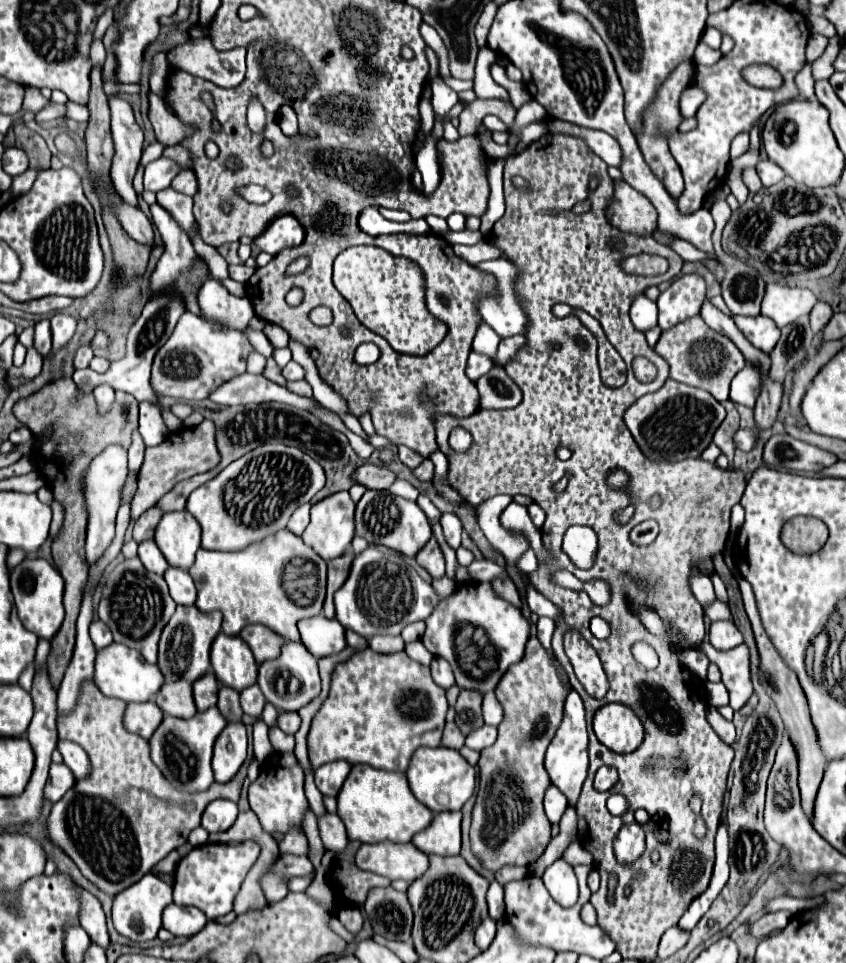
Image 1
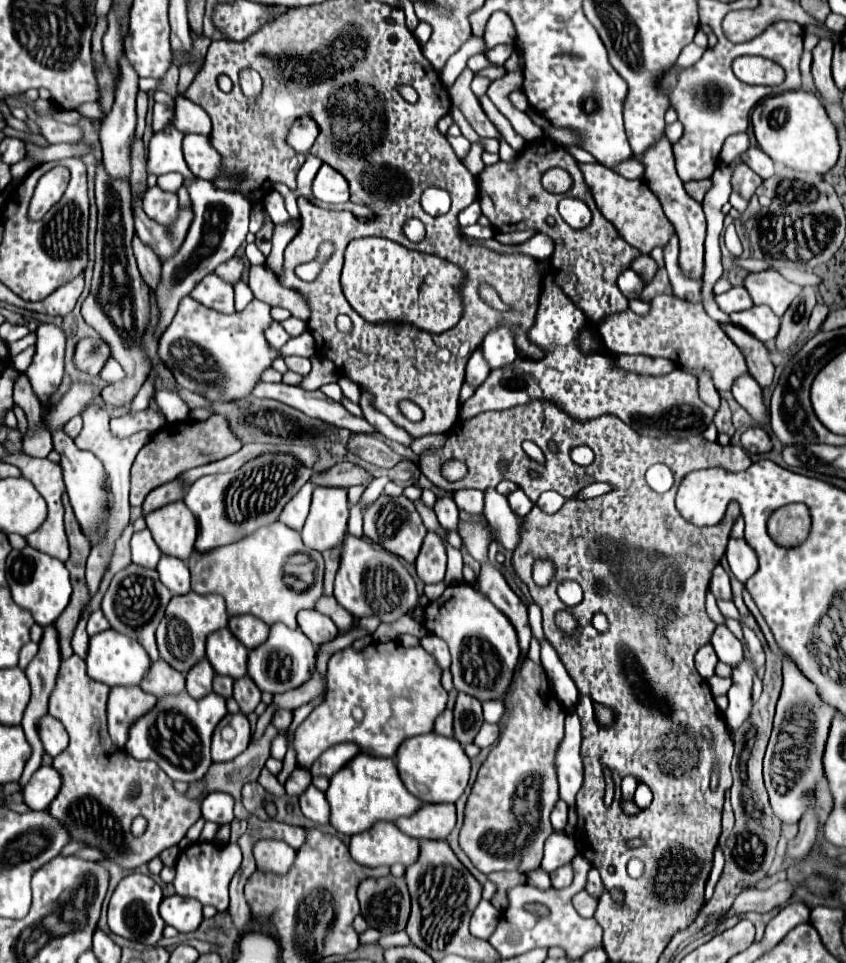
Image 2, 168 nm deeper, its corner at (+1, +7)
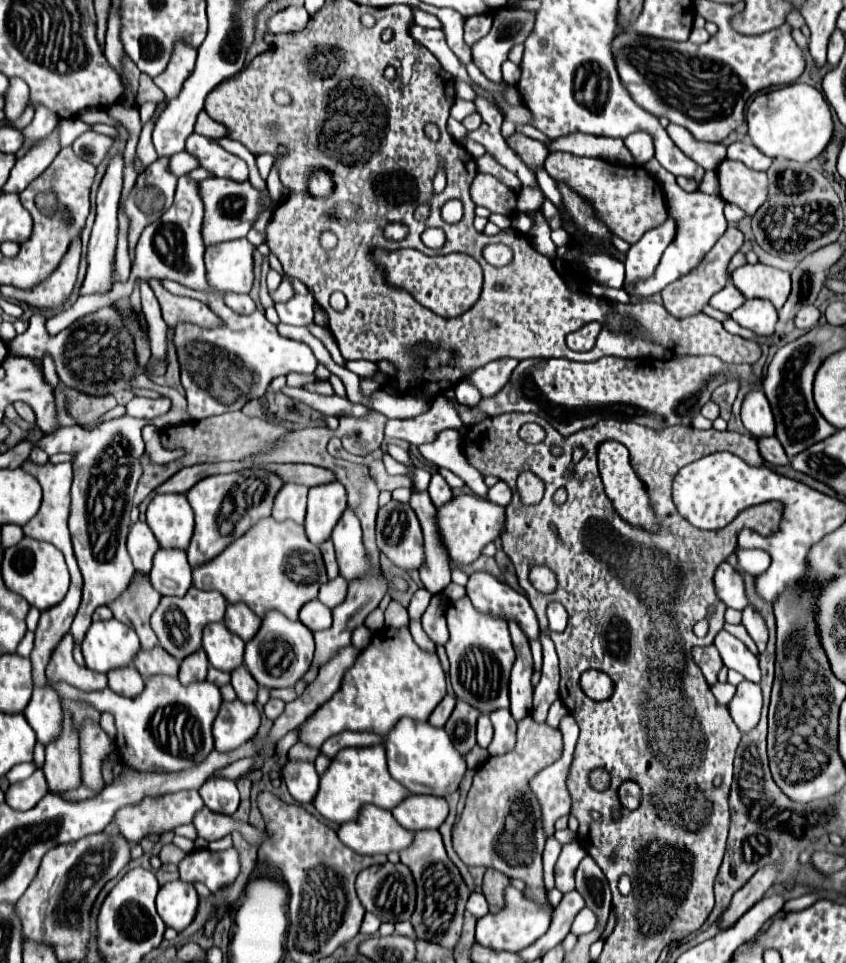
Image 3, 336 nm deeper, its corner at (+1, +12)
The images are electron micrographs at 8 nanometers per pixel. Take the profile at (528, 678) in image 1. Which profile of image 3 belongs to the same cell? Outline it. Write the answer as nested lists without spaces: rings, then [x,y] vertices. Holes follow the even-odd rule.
[[[525,716],[517,722],[517,744],[511,752],[501,756],[491,756],[475,774],[471,790],[467,794],[465,808],[453,826],[453,848],[459,854],[459,858],[467,866],[485,866],[495,868],[511,878],[521,878],[527,882],[525,894],[533,900],[545,900],[543,890],[543,870],[541,870],[541,854],[545,846],[545,830],[543,830],[543,816],[541,816],[541,804],[531,790],[529,782],[549,764],[559,760],[559,754],[563,752],[563,736],[559,728],[551,728],[547,722],[539,724],[531,716]]]

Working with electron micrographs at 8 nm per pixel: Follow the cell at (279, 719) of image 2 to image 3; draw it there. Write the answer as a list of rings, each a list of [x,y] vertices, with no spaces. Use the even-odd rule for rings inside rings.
[[[271,698],[271,700],[265,704],[265,716],[267,716],[269,720],[277,720],[277,718],[283,714],[283,710],[285,710],[285,702],[283,702],[283,700]]]

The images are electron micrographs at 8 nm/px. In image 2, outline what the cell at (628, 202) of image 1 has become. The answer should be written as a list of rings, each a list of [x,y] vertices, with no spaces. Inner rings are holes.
[[[579,163],[579,169],[585,177],[587,187],[593,193],[599,211],[615,225],[615,229],[627,243],[631,243],[641,253],[651,253],[653,247],[667,245],[667,241],[675,233],[675,227],[671,225],[671,221],[667,221],[667,217],[663,217],[659,199],[655,197],[655,193],[651,193],[643,179],[629,181],[599,163]]]

